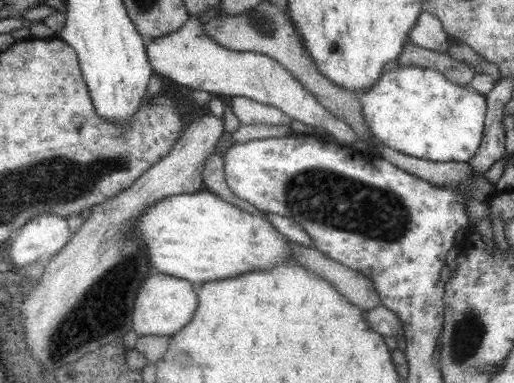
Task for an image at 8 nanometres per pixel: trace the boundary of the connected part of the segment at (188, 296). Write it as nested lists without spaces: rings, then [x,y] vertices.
[[[160,272],[159,275],[149,275],[137,293],[137,305],[133,311],[132,322],[138,338],[162,335],[169,339],[173,333],[183,329],[193,317],[194,310],[197,309],[195,287],[196,285],[189,281]]]

